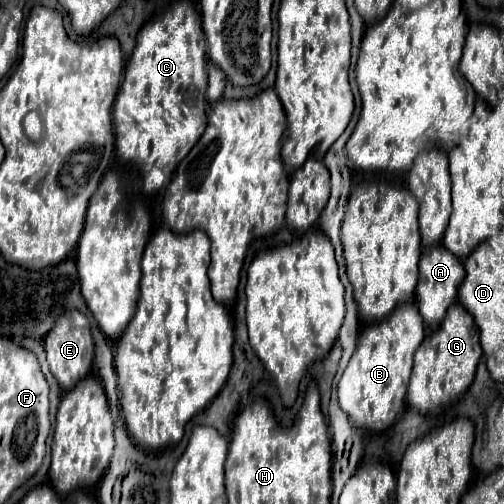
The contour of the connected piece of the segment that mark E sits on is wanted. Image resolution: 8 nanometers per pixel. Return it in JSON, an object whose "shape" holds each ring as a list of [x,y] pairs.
{"shape":[[[79,311],[65,313],[55,323],[55,329],[51,329],[51,333],[43,339],[43,345],[45,345],[49,369],[51,369],[53,377],[57,379],[61,391],[71,391],[81,379],[85,379],[91,373],[93,337],[91,337],[91,331],[89,331],[89,325],[87,325],[87,317],[83,313],[79,313]]]}

